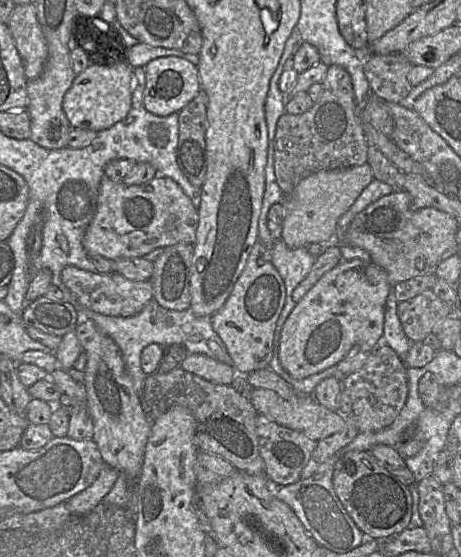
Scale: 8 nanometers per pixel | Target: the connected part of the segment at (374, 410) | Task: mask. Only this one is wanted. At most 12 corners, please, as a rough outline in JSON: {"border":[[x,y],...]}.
{"border":[[380,343],[340,381],[359,432],[377,432],[408,396],[407,367]]}

